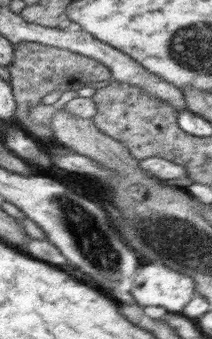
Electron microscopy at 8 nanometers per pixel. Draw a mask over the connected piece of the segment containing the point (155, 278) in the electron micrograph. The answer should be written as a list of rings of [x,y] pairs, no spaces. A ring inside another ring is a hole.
[[[144,265],[137,273],[130,293],[141,308],[154,305],[164,307],[168,313],[180,313],[182,307],[190,301],[192,291],[196,287],[189,275],[180,275],[181,272],[172,271],[168,267]]]

